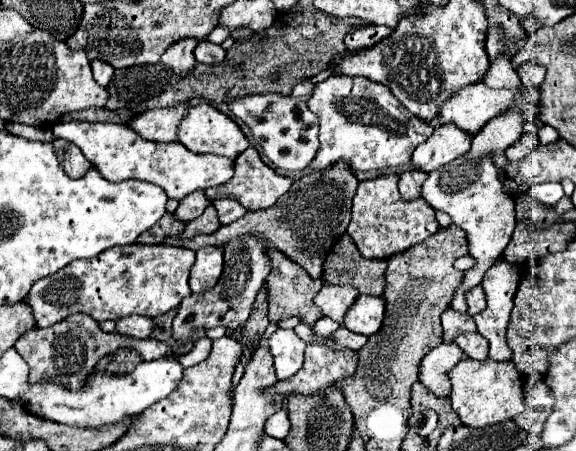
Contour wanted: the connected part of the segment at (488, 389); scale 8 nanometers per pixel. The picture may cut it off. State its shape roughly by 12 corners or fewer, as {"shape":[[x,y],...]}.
{"shape":[[462,358],[450,370],[452,408],[466,426],[524,410],[512,362]]}

